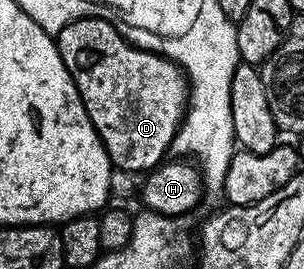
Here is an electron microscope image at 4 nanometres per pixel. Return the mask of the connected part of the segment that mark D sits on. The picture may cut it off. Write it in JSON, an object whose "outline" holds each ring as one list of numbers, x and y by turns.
{"outline":[[95,16,73,18,57,34,57,43,61,62,65,62,65,70,69,70,81,94,81,102,103,140,112,165,118,171,120,168,123,172,140,174,159,167,168,155,173,138,183,122,183,113,187,110,189,81,179,65,155,52,135,47,108,20,99,20]]}

